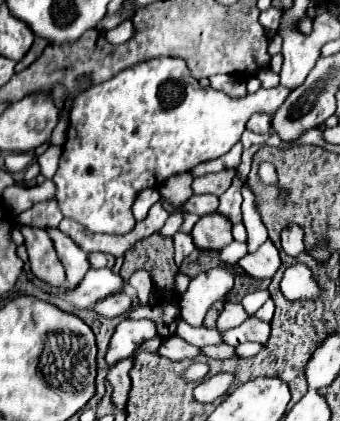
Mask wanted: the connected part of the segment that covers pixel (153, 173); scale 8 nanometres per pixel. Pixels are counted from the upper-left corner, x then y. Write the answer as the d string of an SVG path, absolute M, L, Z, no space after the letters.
M174 57L138 63L90 87L72 103L68 139L54 175L62 215L92 233L132 231L136 223L132 203L140 191L158 189L170 175L188 173L198 163L222 157L240 141L254 113L274 115L290 93L278 85L232 99L212 87L202 89L186 63Z

